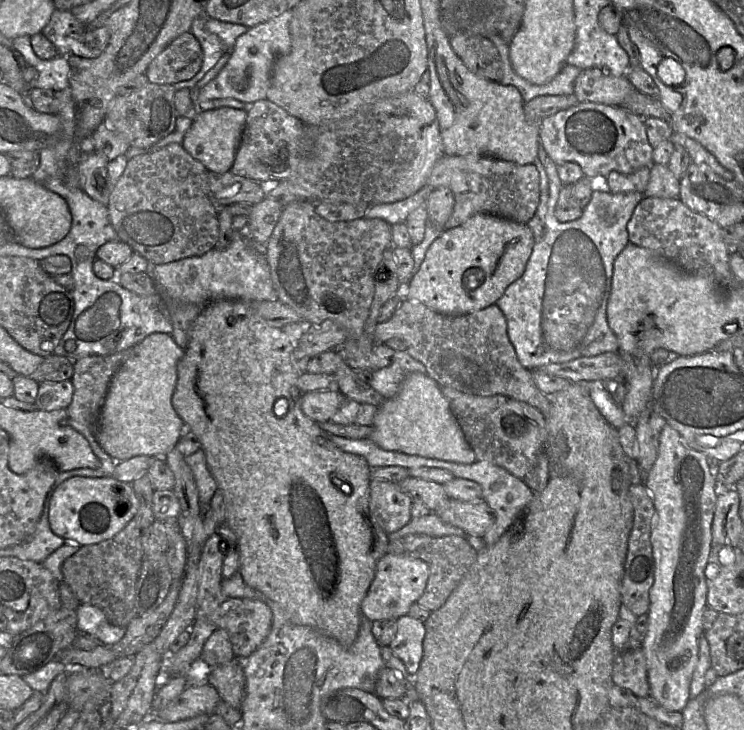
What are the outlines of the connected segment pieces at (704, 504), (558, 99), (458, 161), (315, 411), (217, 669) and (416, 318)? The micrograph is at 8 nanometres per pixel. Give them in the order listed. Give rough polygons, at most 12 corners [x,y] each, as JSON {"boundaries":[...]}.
{"boundaries":[[[666,424],[646,473],[649,697],[682,712],[721,486]],[[574,94],[541,95],[523,104],[526,119],[539,126],[579,103]],[[444,154],[426,184],[455,202],[446,228],[481,213],[528,224],[533,164]],[[336,388],[307,392],[302,410],[323,424],[345,396]],[[242,661],[211,667],[208,684],[224,702],[240,709]],[[406,298],[376,325],[440,387],[550,399],[496,304],[447,315]]]}

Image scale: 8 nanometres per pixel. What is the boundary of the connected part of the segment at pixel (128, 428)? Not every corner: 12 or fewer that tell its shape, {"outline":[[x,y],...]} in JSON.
{"outline":[[153,333],[124,351],[93,430],[115,461],[165,457],[185,349]]}

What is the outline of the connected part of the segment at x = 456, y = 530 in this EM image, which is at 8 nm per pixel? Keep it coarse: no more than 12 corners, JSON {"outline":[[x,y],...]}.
{"outline":[[434,512],[412,518],[387,535],[397,540],[413,534],[466,536]]}

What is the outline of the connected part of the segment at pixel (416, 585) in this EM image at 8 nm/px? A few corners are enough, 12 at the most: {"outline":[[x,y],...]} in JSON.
{"outline":[[386,554],[361,603],[371,622],[408,614],[428,565]]}

